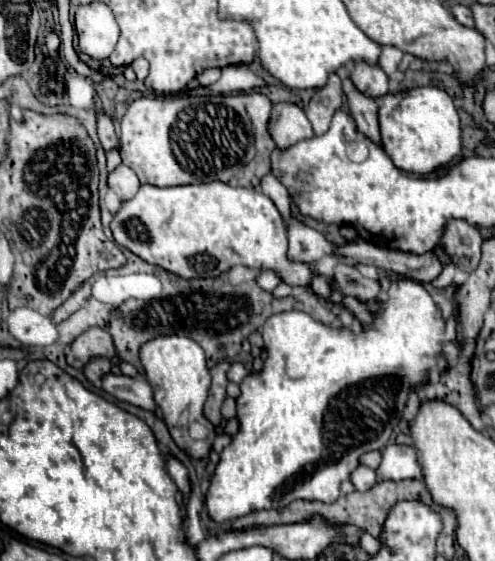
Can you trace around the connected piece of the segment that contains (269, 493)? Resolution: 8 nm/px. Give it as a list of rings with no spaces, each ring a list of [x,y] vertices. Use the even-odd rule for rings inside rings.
[[[400,279],[400,281],[390,283],[388,299],[378,301],[378,307],[380,309],[376,313],[372,313],[374,315],[372,323],[368,323],[360,333],[354,333],[348,327],[334,329],[330,325],[324,325],[324,323],[312,319],[310,315],[306,315],[302,311],[276,313],[274,317],[270,317],[266,321],[266,325],[262,329],[262,335],[264,335],[264,345],[266,345],[268,357],[264,361],[262,371],[250,371],[240,383],[240,397],[236,399],[240,431],[232,439],[232,443],[228,447],[224,447],[224,451],[220,453],[220,461],[218,461],[218,465],[214,469],[214,475],[210,479],[210,487],[206,491],[206,509],[208,509],[208,515],[210,515],[212,521],[238,519],[238,517],[244,517],[244,515],[248,515],[252,511],[260,511],[260,509],[280,509],[282,505],[288,505],[290,501],[296,501],[296,499],[334,503],[338,499],[338,495],[340,495],[342,481],[350,479],[352,471],[360,465],[360,457],[364,453],[368,453],[368,451],[386,447],[386,443],[388,443],[396,423],[400,421],[406,403],[408,403],[410,389],[416,389],[418,385],[428,381],[428,371],[438,363],[438,357],[442,355],[446,319],[438,317],[438,305],[430,297],[430,293],[420,283],[410,281],[410,279]]]

